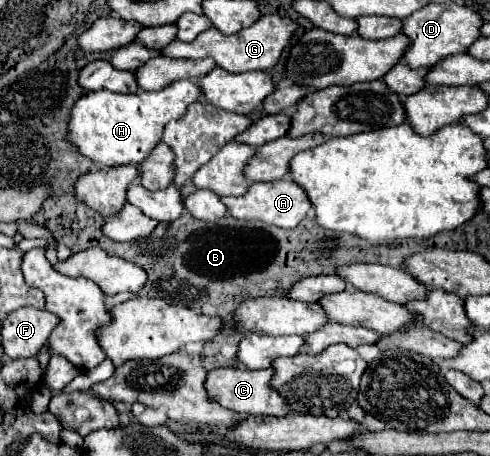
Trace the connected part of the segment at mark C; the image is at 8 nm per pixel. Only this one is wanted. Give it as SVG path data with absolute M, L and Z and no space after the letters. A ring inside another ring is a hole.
M216 368L208 372L204 388L210 400L224 404L224 408L240 414L254 414L254 416L286 416L288 404L280 398L278 392L268 388L272 370L238 370L238 368Z

